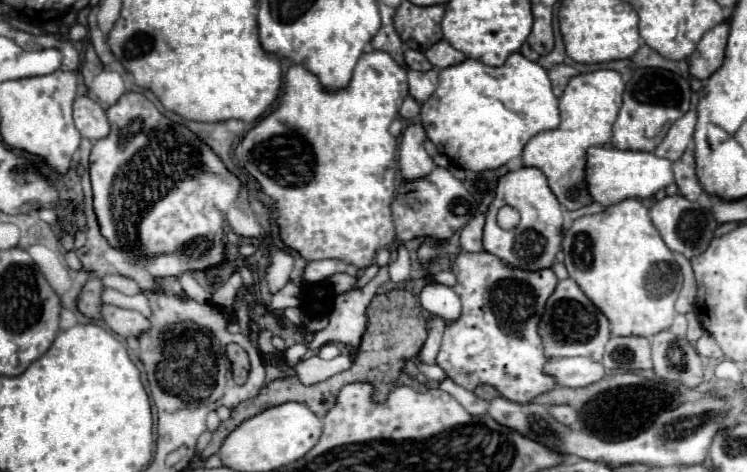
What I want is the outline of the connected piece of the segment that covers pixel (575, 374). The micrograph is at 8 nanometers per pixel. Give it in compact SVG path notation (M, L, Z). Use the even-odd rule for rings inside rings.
M550 358L542 370L548 376L554 376L558 386L568 388L588 386L606 374L602 364L596 364L588 358Z

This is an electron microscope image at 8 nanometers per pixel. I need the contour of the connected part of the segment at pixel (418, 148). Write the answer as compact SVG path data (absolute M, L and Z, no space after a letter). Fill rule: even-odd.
M418 122L408 126L402 134L400 160L398 162L400 162L402 182L406 182L406 184L420 180L422 176L428 176L434 170L434 162L422 146L424 142L426 142L426 134Z

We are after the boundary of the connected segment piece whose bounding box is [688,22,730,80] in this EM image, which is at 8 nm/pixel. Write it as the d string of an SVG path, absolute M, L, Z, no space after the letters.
M722 22L702 36L694 54L688 58L690 74L694 78L706 80L722 66L728 32L730 32L730 22Z

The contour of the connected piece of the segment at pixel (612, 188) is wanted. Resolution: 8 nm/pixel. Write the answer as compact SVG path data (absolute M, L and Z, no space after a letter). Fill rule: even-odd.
M596 146L590 148L586 156L586 182L592 198L602 206L612 206L626 198L650 198L674 182L672 162L658 158L652 152L624 152L618 148Z

